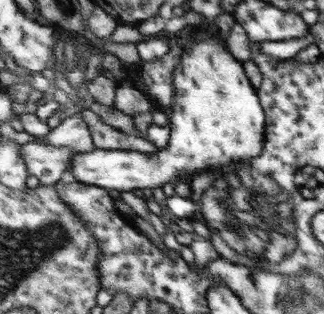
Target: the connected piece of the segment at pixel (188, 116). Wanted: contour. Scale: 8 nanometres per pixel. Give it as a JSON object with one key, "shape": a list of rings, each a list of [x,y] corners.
{"shape":[[[193,30],[185,32],[187,43],[179,49],[179,65],[175,67],[174,97],[171,110],[168,112],[168,121],[171,123],[168,147],[155,149],[153,152],[141,153],[139,151],[106,150],[97,148],[92,152],[79,152],[74,165],[70,167],[68,178],[89,185],[98,185],[105,189],[117,191],[133,191],[137,188],[152,190],[154,187],[163,187],[176,177],[193,179],[195,172],[221,169],[230,163],[245,161],[251,157],[259,156],[265,147],[265,133],[267,117],[257,95],[257,90],[251,86],[246,77],[244,65],[227,48],[226,43],[221,43],[217,37],[209,37],[204,33],[202,38],[194,38]]]}

